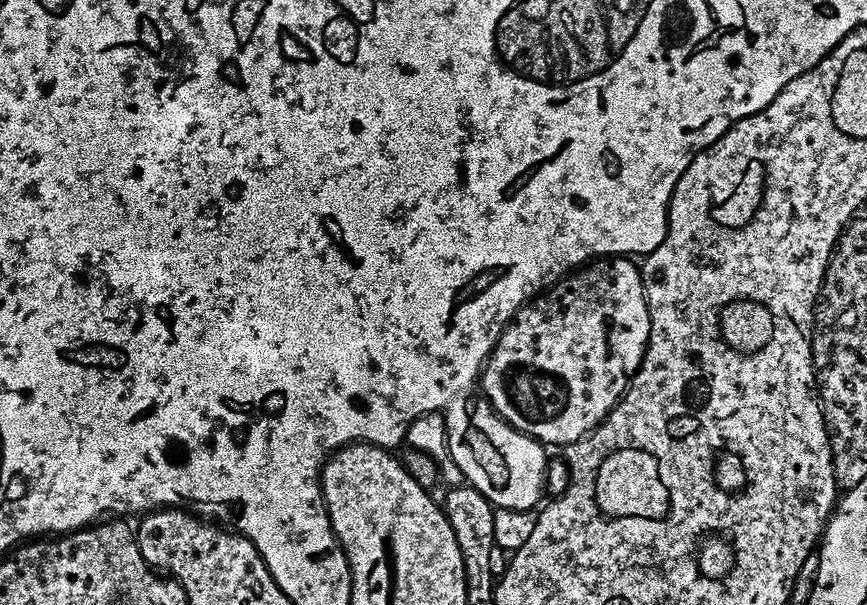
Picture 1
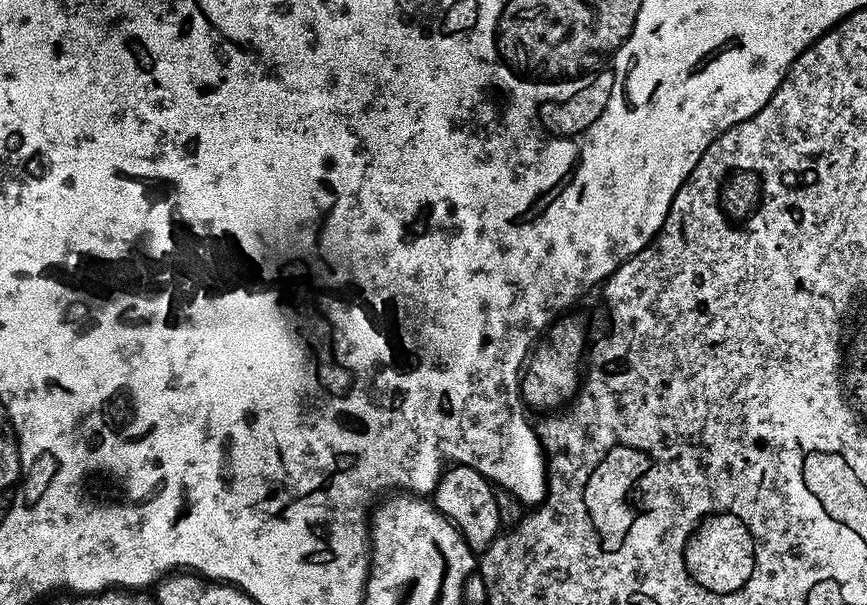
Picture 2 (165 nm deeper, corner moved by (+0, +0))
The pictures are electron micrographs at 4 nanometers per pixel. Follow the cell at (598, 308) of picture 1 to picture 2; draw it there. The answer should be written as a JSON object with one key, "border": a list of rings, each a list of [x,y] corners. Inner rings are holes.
{"border":[[[564,314],[552,321],[533,347],[520,377],[520,396],[525,405],[544,410],[560,410],[575,397],[582,379],[582,365],[586,360],[586,349],[590,335],[584,324],[573,314]]]}

